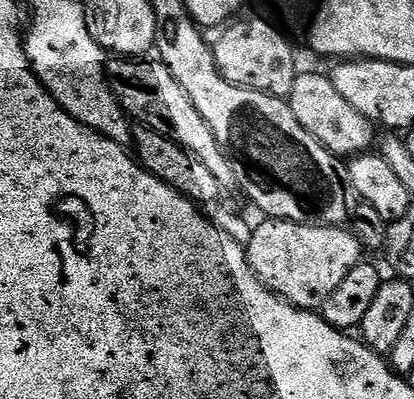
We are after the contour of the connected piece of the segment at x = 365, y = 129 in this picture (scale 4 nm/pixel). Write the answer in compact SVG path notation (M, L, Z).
M299 72L296 83L292 83L288 104L292 115L296 115L296 123L300 123L300 127L304 127L304 131L308 131L312 139L316 139L329 153L339 159L356 157L359 153L367 152L375 144L374 122L360 115L360 111L356 111L352 103L344 100L325 72Z

